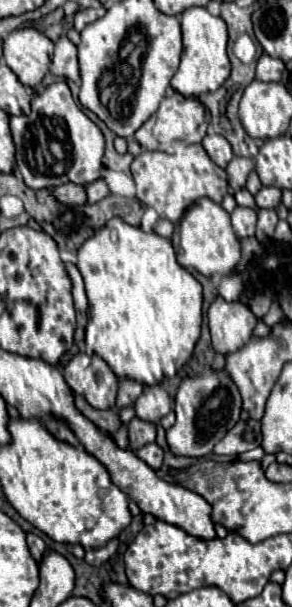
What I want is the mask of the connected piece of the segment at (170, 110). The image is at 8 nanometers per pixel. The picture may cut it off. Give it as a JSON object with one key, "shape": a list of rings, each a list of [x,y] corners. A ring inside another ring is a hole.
{"shape":[[[169,92],[159,110],[135,132],[135,140],[141,144],[145,150],[161,150],[171,154],[177,144],[197,144],[203,140],[207,128],[207,110],[201,102],[195,98],[181,96],[179,92]]]}

